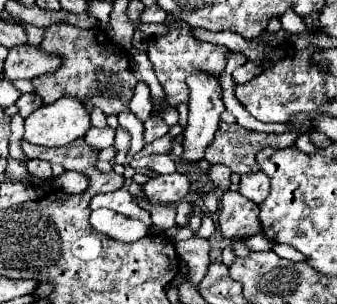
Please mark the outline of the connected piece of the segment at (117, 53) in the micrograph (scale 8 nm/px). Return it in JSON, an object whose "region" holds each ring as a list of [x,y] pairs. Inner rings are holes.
{"region":[[[61,21],[45,27],[45,37],[39,49],[61,59],[61,67],[55,73],[43,73],[31,79],[35,93],[43,99],[43,103],[53,103],[65,95],[71,95],[83,103],[89,103],[91,107],[99,107],[105,115],[119,115],[121,111],[129,109],[137,79],[133,75],[129,57],[125,51],[117,49],[111,39],[107,39],[105,31],[83,29]]]}

